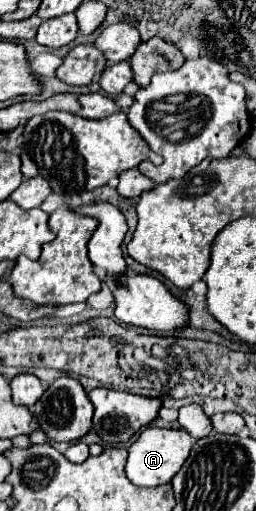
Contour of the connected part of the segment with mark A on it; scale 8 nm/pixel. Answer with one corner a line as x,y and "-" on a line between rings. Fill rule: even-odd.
145,428
137,442
129,448
129,460
127,460
127,478
135,486
161,486
169,484
173,476
179,472
179,468
185,464
189,450
193,446
191,436
185,430
167,430
167,428

